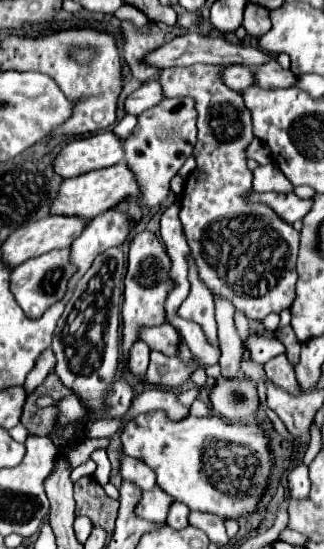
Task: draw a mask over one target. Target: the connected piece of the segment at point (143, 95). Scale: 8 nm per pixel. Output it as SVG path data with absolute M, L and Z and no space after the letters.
M153 79L153 81L143 83L143 85L141 85L137 91L133 91L131 95L127 95L123 107L125 107L125 111L127 111L129 115L139 115L141 111L157 105L161 99L163 99L163 95L161 95L161 85L159 85L157 79Z

